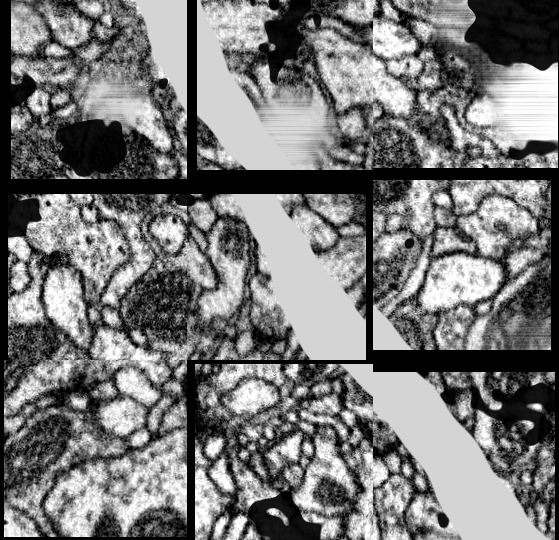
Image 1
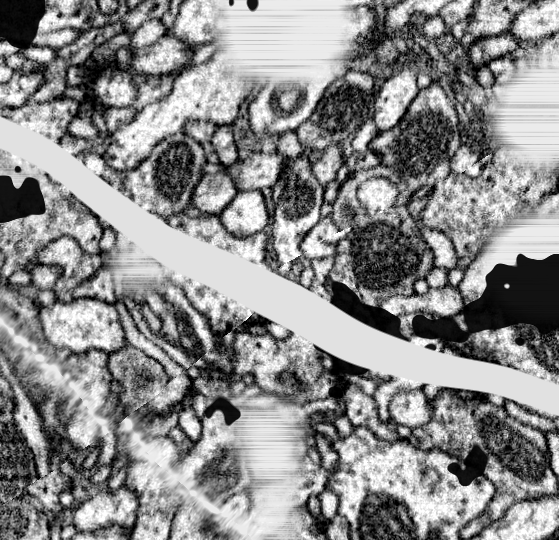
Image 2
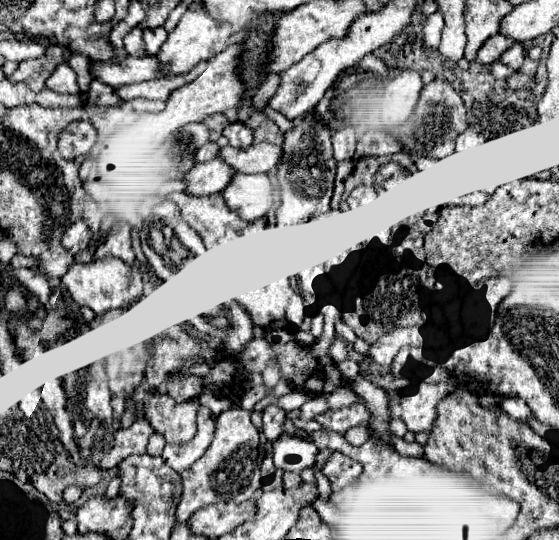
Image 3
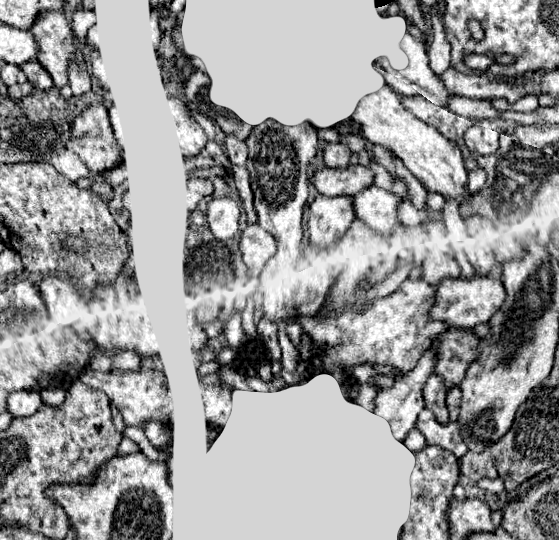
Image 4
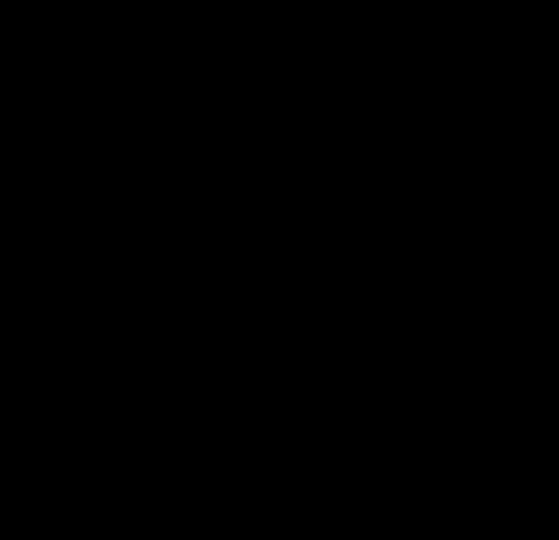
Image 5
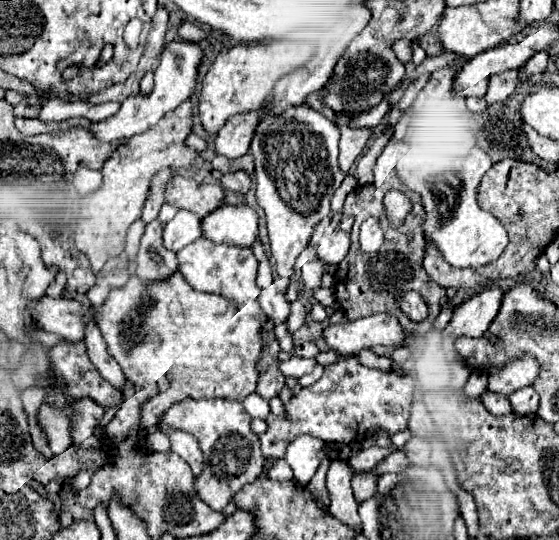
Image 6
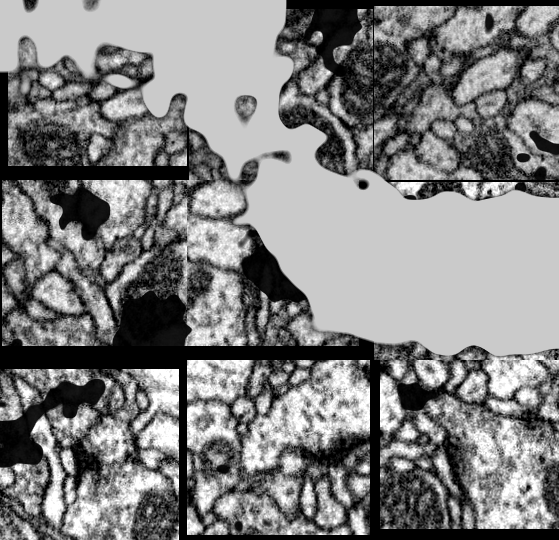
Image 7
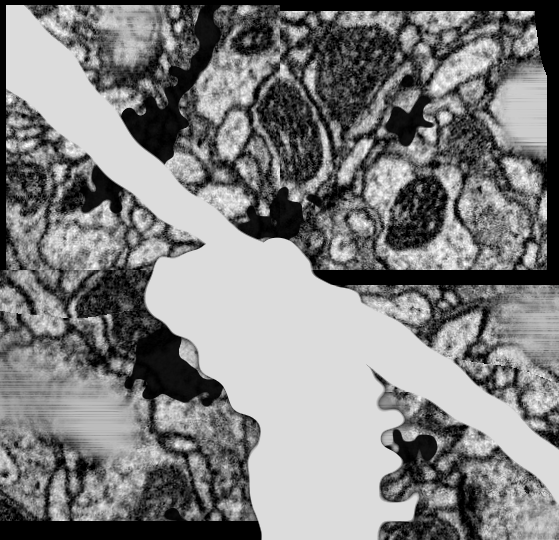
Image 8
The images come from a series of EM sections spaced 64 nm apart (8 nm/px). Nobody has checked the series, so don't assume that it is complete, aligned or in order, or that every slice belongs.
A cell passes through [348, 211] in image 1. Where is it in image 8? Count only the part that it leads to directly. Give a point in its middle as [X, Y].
[151, 251]

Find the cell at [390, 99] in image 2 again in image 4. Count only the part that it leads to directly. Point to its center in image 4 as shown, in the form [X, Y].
[187, 136]

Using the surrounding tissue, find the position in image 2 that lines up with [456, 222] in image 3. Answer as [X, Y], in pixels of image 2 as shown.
[448, 194]

